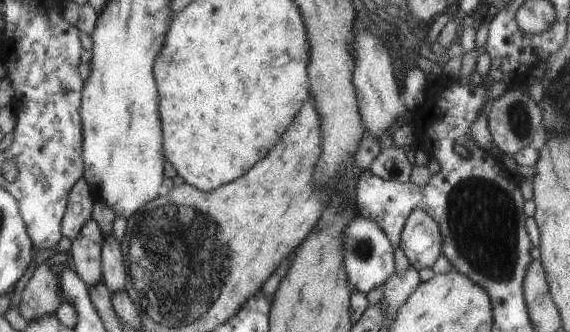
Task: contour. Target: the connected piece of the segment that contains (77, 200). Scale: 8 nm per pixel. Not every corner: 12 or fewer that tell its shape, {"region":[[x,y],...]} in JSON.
{"region":[[84,177],[71,189],[62,234],[73,240],[91,216]]}

